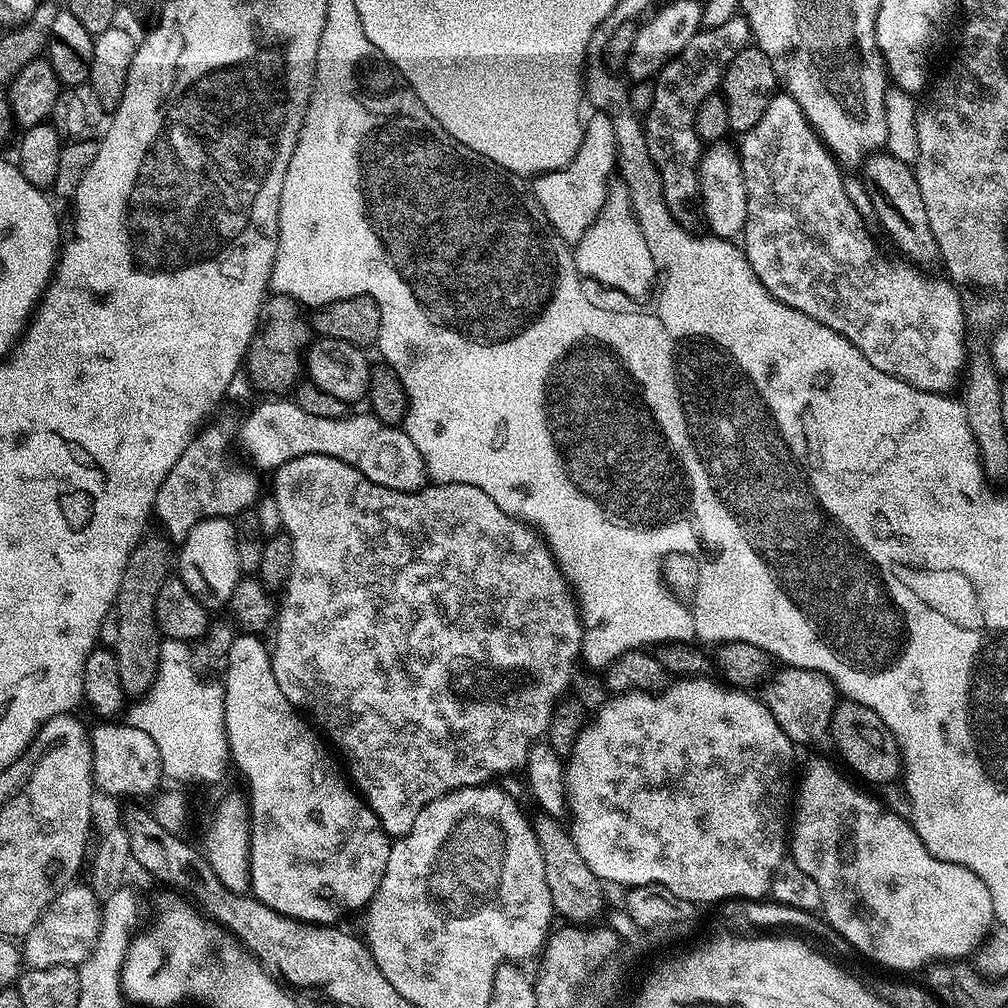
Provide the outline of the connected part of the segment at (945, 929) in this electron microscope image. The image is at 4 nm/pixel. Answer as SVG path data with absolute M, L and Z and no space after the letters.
M812 764L805 770L801 780L799 777L798 787L794 792L794 811L790 816L790 858L799 868L806 870L810 878L814 878L818 894L822 894L822 916L828 922L831 931L835 934L837 932L850 947L857 948L866 959L873 960L884 968L893 968L896 972L912 972L915 968L924 970L937 962L956 962L975 953L996 920L990 890L986 890L986 882L982 882L982 878L978 878L978 874L974 874L965 864L934 858L934 854L926 850L922 838L918 838L918 834L905 817L903 820L898 813L883 808L874 797L863 792L863 787L860 788L855 788L834 765Z

